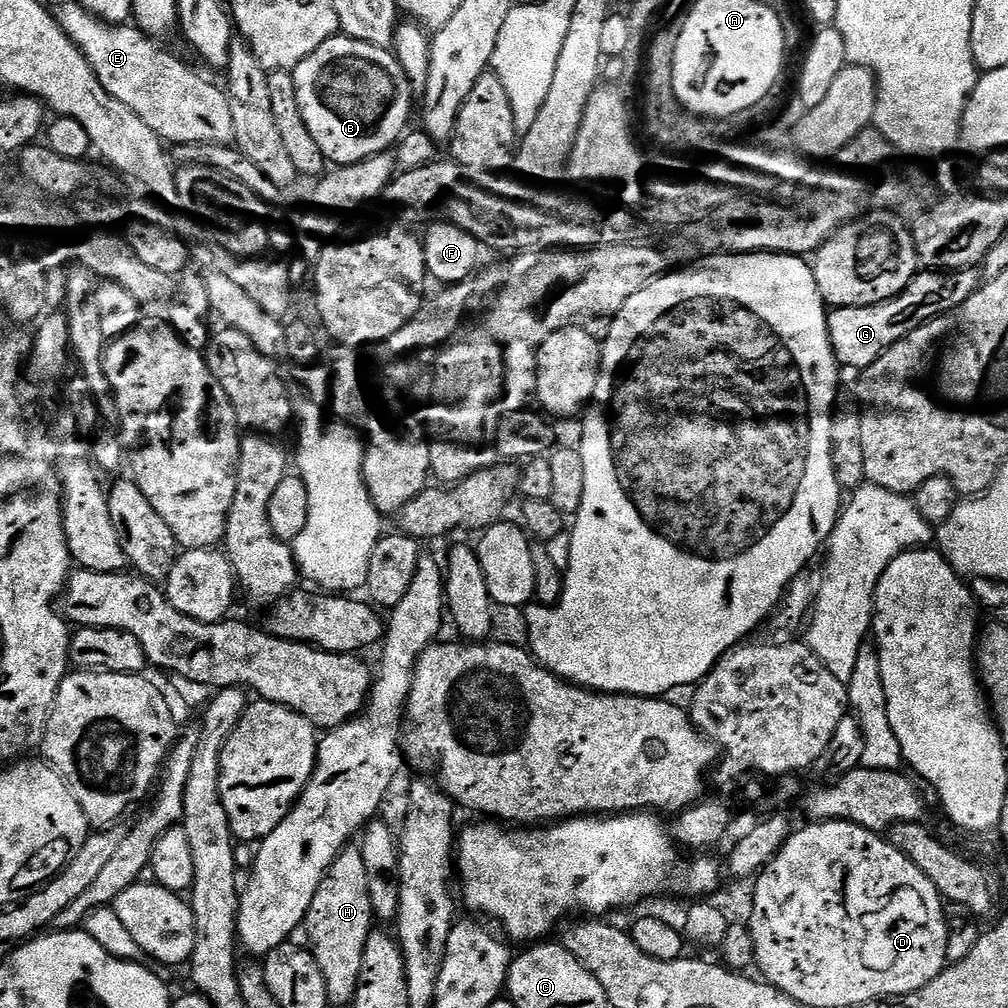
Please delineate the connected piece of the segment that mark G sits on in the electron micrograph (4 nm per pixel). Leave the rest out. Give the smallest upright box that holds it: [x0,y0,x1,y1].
[828,270,982,369]

